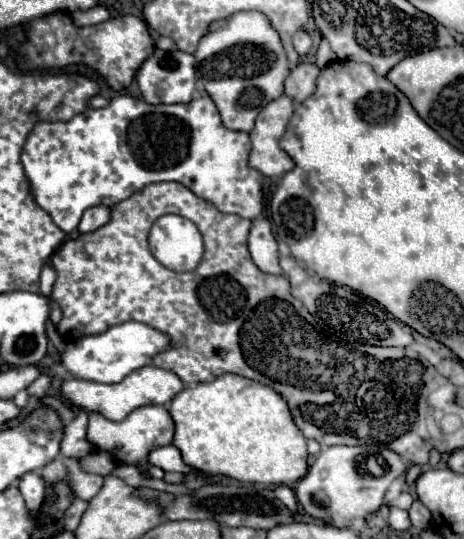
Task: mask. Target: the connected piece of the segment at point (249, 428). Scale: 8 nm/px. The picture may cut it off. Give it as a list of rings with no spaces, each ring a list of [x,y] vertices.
[[[222,374],[210,382],[200,382],[192,388],[184,388],[170,404],[170,414],[176,424],[174,446],[182,452],[186,464],[208,472],[224,474],[238,482],[258,484],[294,484],[308,472],[306,438],[294,422],[288,402],[270,386],[258,384],[238,374]]]

